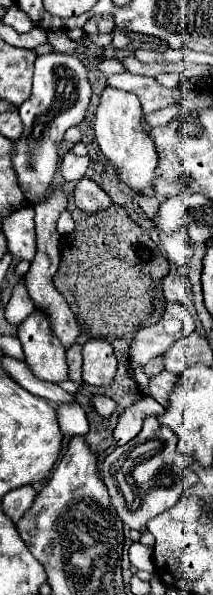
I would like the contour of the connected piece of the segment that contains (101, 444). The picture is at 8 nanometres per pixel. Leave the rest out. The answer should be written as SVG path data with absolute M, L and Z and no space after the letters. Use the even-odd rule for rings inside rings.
M111 204L107 210L101 210L99 214L83 214L81 210L73 210L71 214L73 214L73 220L75 220L75 230L73 230L73 238L71 238L71 234L61 238L61 262L59 262L59 270L55 274L55 288L59 290L59 294L65 296L65 300L71 306L71 312L75 314L75 318L77 318L77 322L81 326L81 334L83 336L79 338L79 342L83 344L85 340L91 340L91 338L103 338L103 340L111 342L111 346L115 350L115 356L117 356L117 362L119 362L117 374L115 374L115 384L111 384L107 388L101 388L101 390L91 390L91 388L83 386L75 394L75 400L87 412L89 426L91 426L89 434L85 436L85 442L93 452L103 452L113 444L113 428L117 424L117 416L127 406L135 404L143 396L139 392L139 388L135 386L135 382L127 376L129 346L131 346L131 340L133 340L133 336L135 336L135 332L139 328L155 324L155 322L161 320L165 298L163 298L163 292L161 292L159 284L161 284L161 278L165 278L167 272L169 272L169 262L163 256L161 248L157 248L157 244L149 238L149 234L143 232L143 228L137 226L129 218L125 208L121 208L119 204ZM89 390L91 390L91 394L105 394L105 396L113 398L117 402L117 412L107 420L99 418L91 408Z

